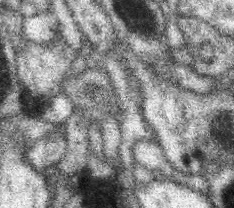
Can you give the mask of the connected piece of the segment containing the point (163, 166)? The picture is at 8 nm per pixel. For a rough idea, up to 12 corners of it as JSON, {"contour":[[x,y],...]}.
{"contour":[[138,140],[133,144],[135,164],[158,170],[176,183],[185,180],[165,159],[157,142]]}

